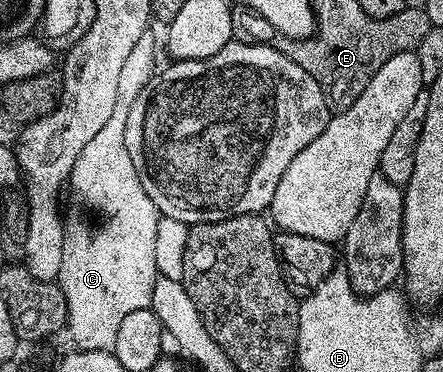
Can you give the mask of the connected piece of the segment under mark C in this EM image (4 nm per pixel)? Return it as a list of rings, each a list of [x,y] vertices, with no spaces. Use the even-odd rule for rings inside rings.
[[[148,32],[136,40],[132,52],[128,52],[128,60],[124,60],[124,68],[120,68],[112,116],[104,128],[92,136],[91,142],[84,144],[84,152],[80,152],[68,179],[69,189],[74,189],[79,200],[102,217],[102,226],[96,227],[94,234],[67,229],[64,256],[56,279],[66,301],[65,329],[70,330],[73,345],[79,350],[113,351],[120,323],[128,312],[149,307],[152,288],[159,278],[155,243],[160,215],[156,204],[152,204],[144,192],[132,156],[128,156],[128,144],[124,144],[128,112],[136,96],[140,96],[140,88],[144,88],[155,73],[154,38],[153,33]]]

